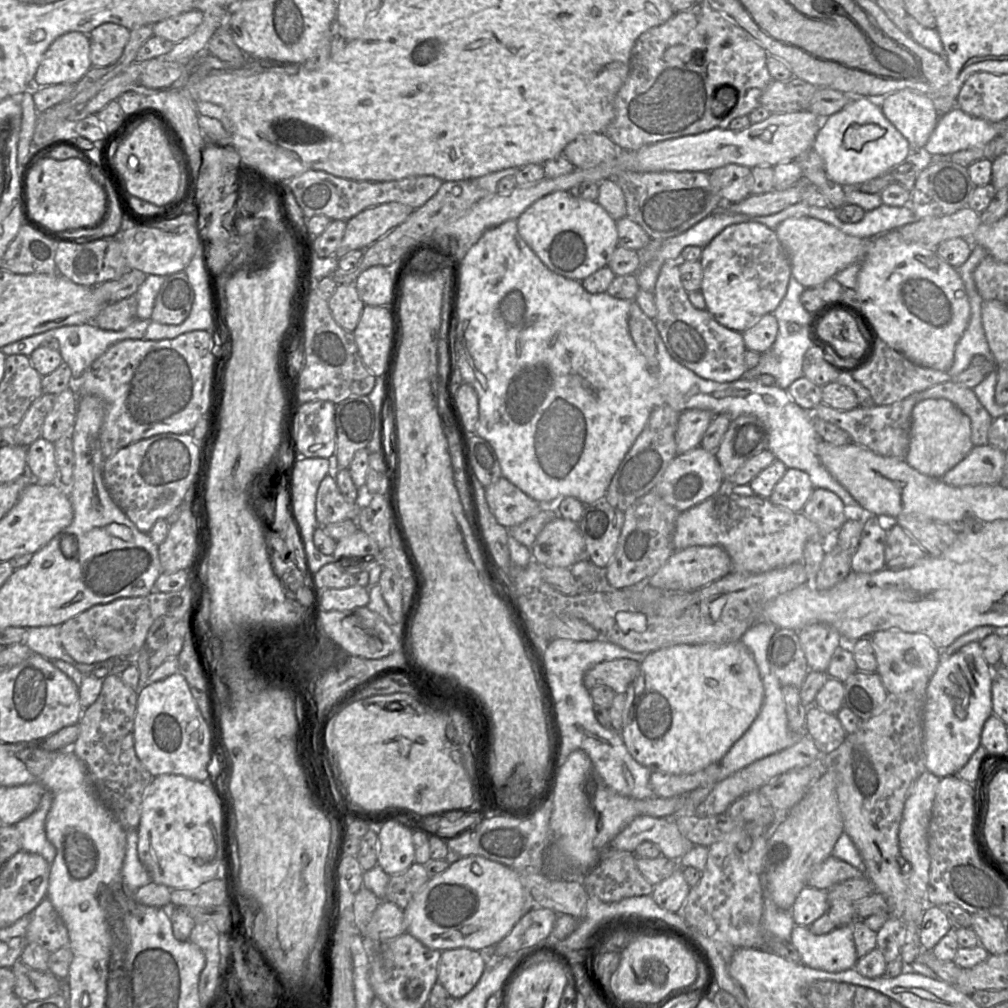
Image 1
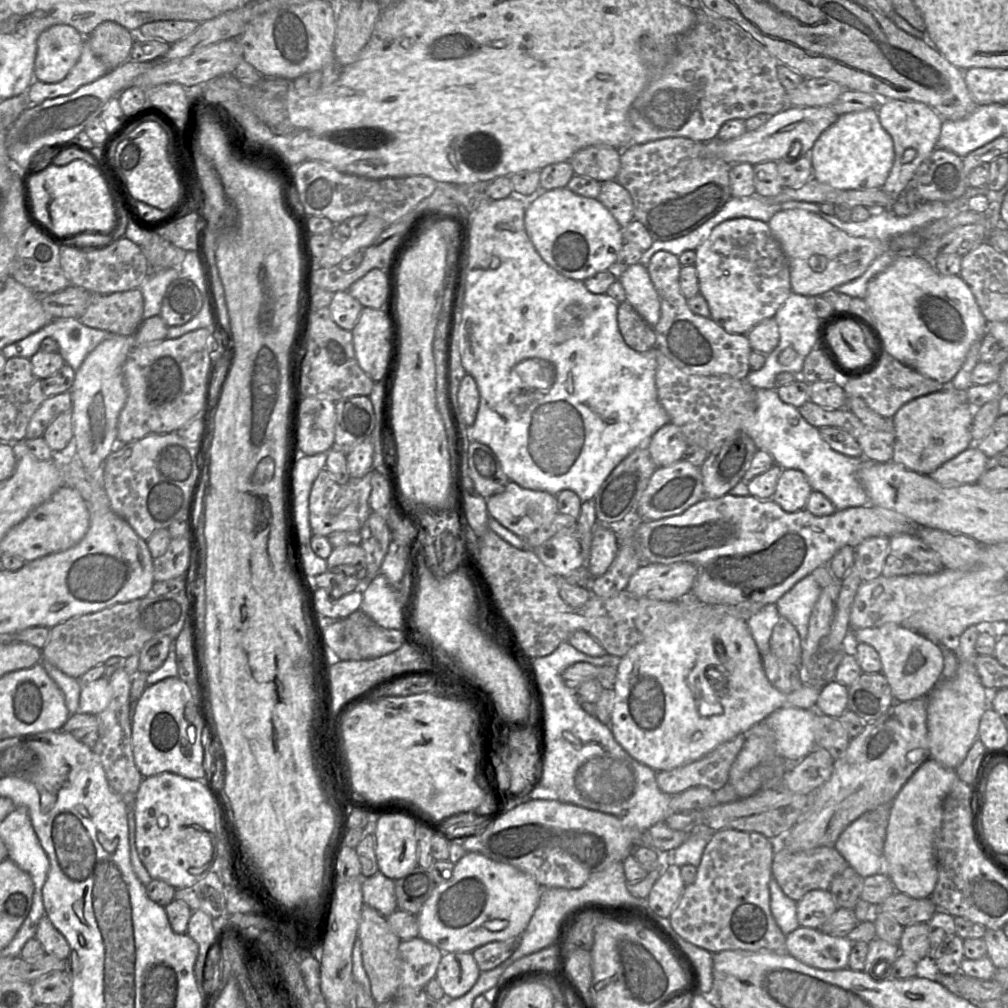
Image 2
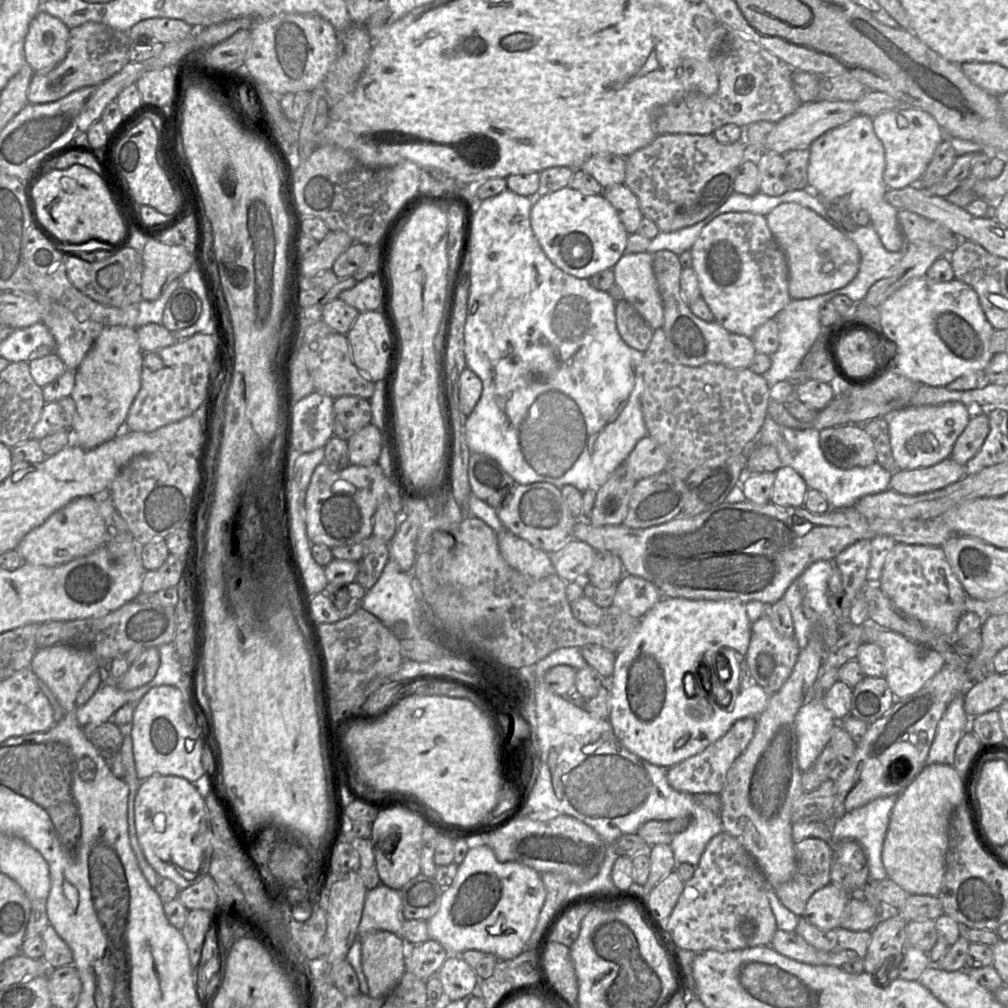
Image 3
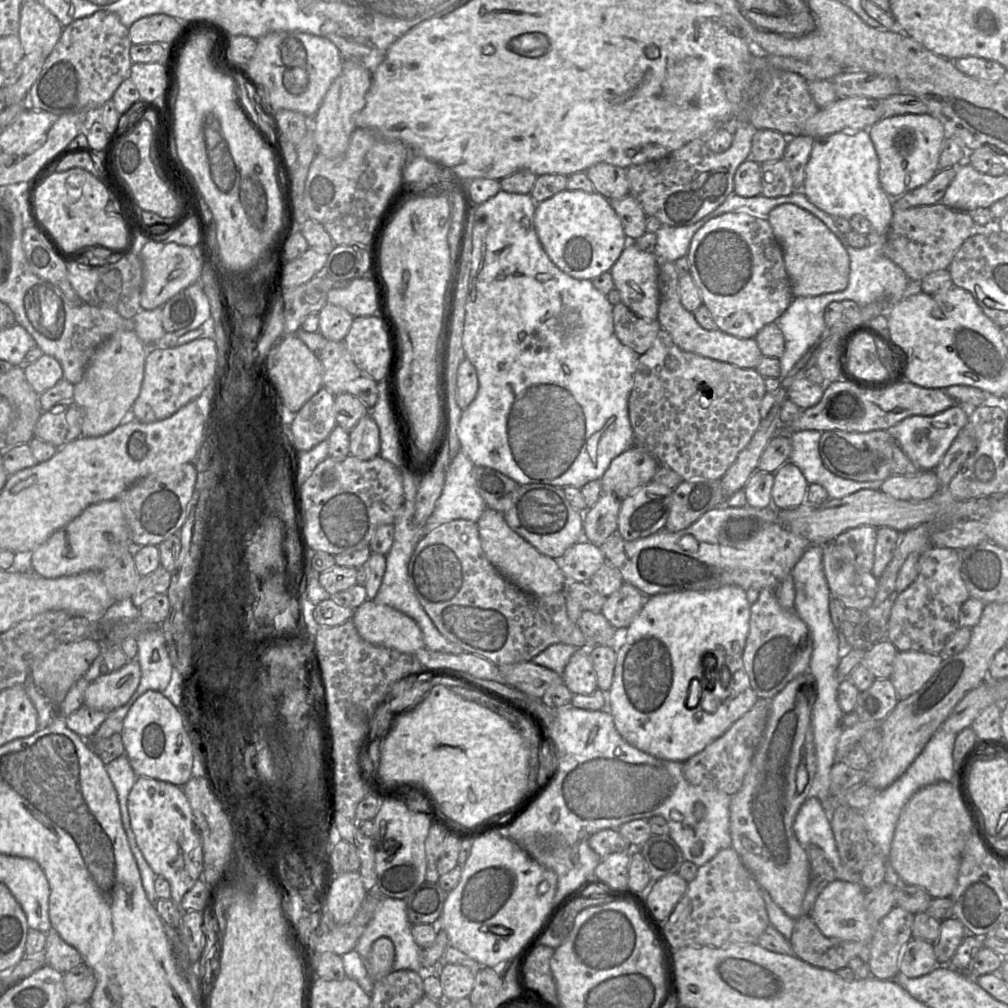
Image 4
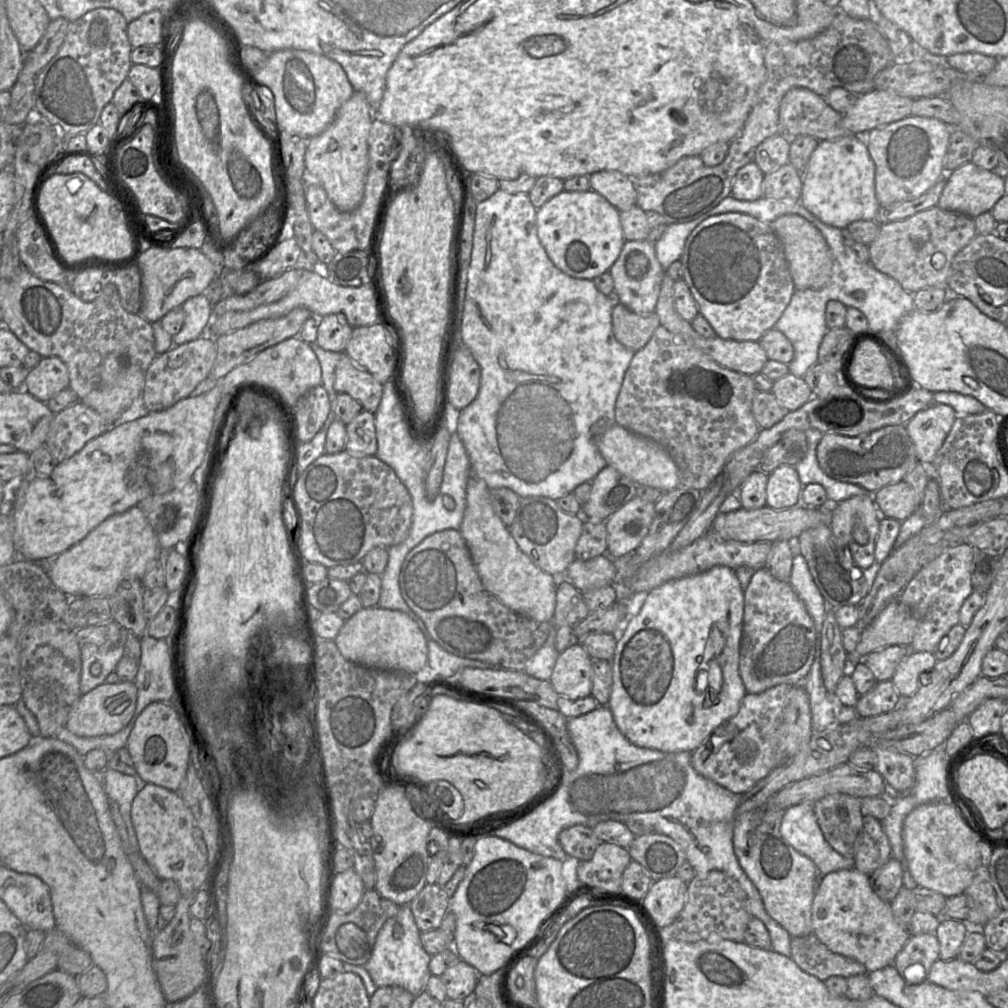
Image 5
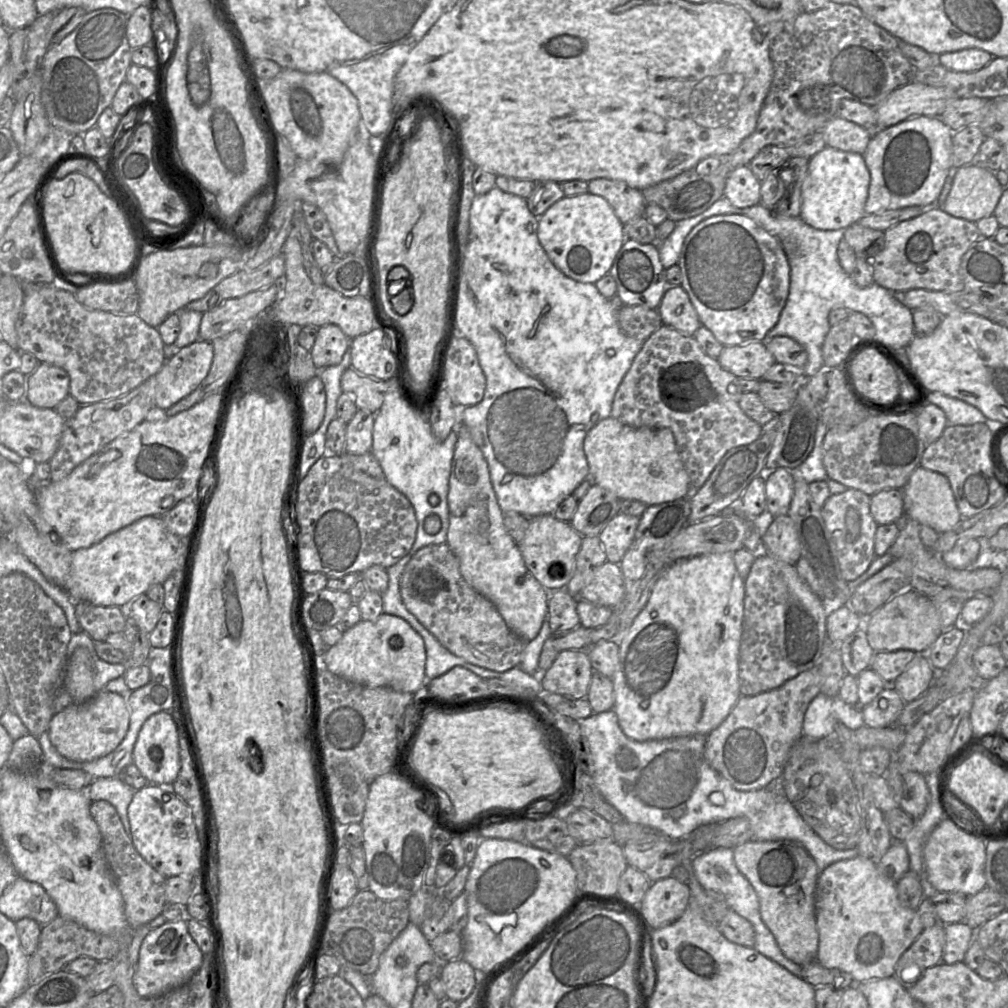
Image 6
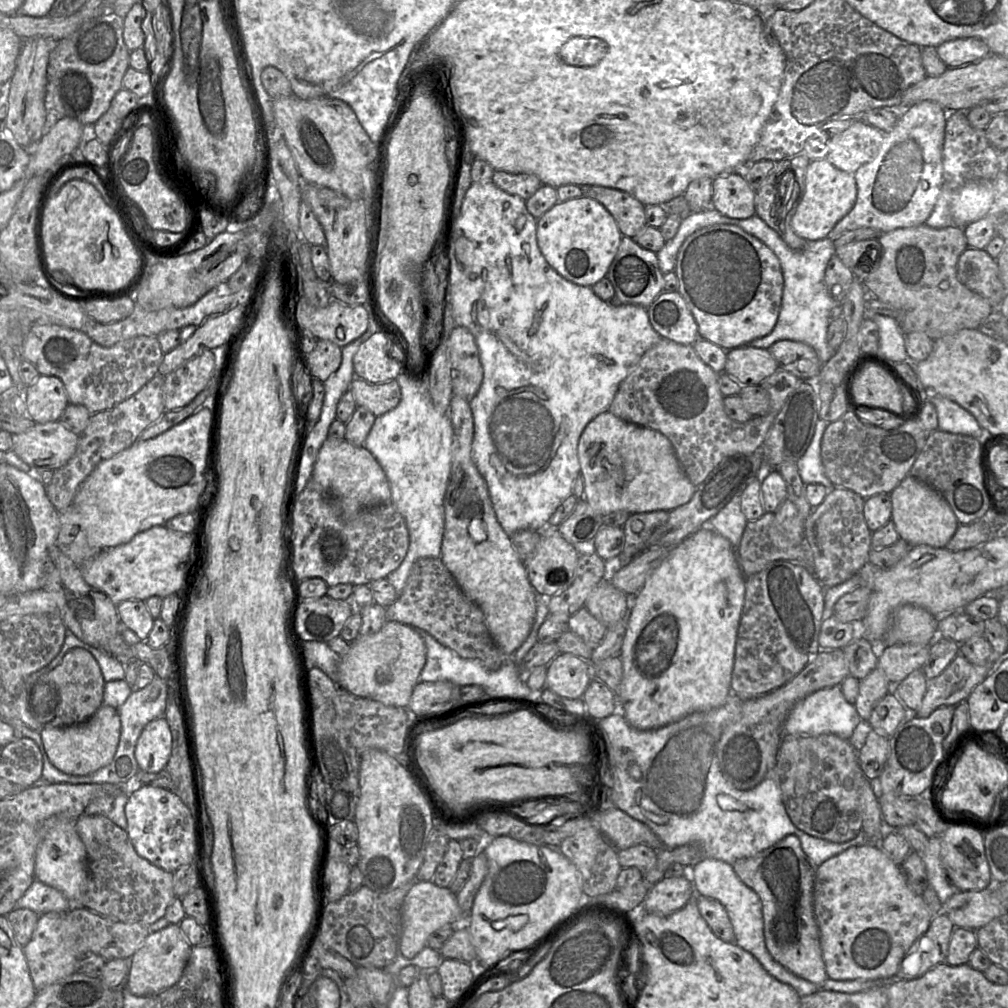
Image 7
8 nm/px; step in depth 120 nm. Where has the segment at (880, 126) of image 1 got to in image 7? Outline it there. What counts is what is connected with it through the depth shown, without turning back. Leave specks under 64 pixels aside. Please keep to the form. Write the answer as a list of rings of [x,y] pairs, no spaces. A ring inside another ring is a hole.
[[[826,158],[812,160],[806,171],[803,196],[789,216],[791,228],[808,241],[830,237],[834,226],[852,209],[856,199],[855,173],[836,168]]]

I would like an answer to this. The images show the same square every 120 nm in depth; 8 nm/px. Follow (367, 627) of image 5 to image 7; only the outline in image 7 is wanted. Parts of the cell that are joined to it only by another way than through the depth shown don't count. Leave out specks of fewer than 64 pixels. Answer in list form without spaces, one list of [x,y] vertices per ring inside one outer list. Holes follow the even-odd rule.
[[[386,621],[379,632],[370,636],[359,636],[350,644],[349,652],[338,662],[337,685],[359,697],[376,700],[387,706],[407,708],[426,660],[425,642],[413,627],[395,621]]]

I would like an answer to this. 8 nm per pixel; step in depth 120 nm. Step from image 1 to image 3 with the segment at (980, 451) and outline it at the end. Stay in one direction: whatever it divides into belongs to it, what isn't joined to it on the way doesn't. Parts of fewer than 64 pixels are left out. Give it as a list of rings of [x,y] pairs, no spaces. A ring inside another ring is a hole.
[[[947,458],[930,467],[896,471],[890,479],[889,489],[904,495],[930,493],[961,480],[965,475],[964,466]]]

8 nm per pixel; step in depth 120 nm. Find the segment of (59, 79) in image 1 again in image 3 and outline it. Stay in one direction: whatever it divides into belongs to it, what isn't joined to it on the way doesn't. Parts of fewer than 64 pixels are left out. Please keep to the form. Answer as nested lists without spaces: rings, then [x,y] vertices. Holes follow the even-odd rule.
[[[42,12],[29,23],[24,40],[26,64],[35,73],[54,69],[66,57],[70,29],[58,18]]]

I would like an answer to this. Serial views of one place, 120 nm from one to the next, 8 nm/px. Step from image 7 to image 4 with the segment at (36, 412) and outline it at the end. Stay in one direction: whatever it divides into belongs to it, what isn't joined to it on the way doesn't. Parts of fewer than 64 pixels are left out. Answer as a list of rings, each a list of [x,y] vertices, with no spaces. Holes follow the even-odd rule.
[[[46,354],[33,363],[24,364],[24,372],[28,383],[39,395],[63,379],[63,368],[60,362]]]

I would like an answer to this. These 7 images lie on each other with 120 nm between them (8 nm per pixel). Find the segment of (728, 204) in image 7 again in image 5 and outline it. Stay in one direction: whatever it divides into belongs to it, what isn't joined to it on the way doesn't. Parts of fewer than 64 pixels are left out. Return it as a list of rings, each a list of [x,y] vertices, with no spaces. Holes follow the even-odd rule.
[[[754,161],[749,162],[737,171],[730,195],[742,201],[755,201],[763,197],[764,175]]]

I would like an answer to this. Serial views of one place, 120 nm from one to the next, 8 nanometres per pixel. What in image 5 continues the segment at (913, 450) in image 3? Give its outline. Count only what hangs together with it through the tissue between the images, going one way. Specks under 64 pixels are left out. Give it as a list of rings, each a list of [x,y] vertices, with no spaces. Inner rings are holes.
[[[932,404],[917,412],[906,424],[918,462],[930,465],[943,445],[957,417],[954,409],[945,404]]]

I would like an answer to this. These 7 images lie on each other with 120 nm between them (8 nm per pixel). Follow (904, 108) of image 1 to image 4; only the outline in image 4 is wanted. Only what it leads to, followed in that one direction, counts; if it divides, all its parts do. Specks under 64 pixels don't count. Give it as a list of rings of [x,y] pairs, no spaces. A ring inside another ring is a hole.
[[[929,113],[885,117],[868,132],[879,159],[880,185],[892,199],[926,184],[938,172],[947,134],[942,123]]]

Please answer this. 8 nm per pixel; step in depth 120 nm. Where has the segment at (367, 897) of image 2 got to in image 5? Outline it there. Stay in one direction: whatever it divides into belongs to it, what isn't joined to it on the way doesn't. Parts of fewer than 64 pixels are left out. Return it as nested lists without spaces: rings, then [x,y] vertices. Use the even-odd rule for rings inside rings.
[[[399,906],[397,914],[387,919],[379,930],[371,957],[364,967],[377,987],[396,985],[416,996],[425,989],[430,975],[428,966],[432,955],[428,954],[421,944],[421,931],[415,923],[410,906]],[[395,924],[400,924],[403,928],[400,938],[393,936]]]

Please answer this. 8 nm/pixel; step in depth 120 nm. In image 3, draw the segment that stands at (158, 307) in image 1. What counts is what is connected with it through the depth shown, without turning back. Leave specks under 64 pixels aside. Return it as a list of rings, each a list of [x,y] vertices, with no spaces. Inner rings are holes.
[[[176,289],[164,308],[162,325],[170,332],[177,332],[196,323],[201,313],[201,301],[191,290]]]

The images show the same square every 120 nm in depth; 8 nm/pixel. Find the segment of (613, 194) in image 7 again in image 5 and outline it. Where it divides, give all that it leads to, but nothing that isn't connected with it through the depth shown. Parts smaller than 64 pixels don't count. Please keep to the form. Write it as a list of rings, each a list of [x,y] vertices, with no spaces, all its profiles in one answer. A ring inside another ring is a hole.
[[[599,171],[589,175],[590,189],[602,195],[619,212],[637,203],[635,186],[628,176],[618,171]]]

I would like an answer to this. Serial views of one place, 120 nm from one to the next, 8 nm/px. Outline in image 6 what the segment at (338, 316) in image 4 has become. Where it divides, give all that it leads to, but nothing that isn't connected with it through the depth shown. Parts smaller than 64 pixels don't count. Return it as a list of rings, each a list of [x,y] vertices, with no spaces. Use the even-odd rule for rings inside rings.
[[[327,324],[318,329],[311,356],[316,368],[337,365],[347,349],[351,348],[351,339],[335,324]]]

